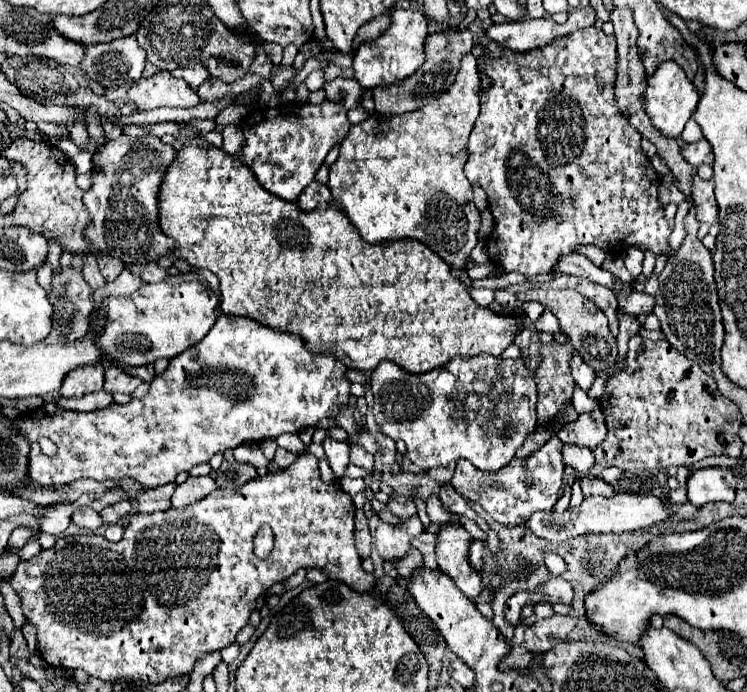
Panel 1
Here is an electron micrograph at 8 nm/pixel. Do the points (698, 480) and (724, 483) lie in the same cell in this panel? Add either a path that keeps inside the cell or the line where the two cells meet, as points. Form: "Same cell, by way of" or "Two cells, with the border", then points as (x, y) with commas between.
Same cell, by way of (711, 483)

